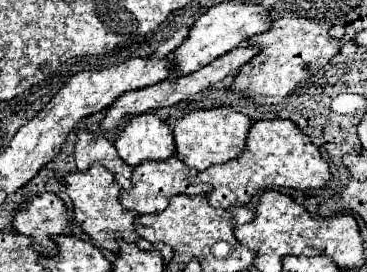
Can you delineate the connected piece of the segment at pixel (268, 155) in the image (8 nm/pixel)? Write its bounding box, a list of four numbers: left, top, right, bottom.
[197,119,331,209]

